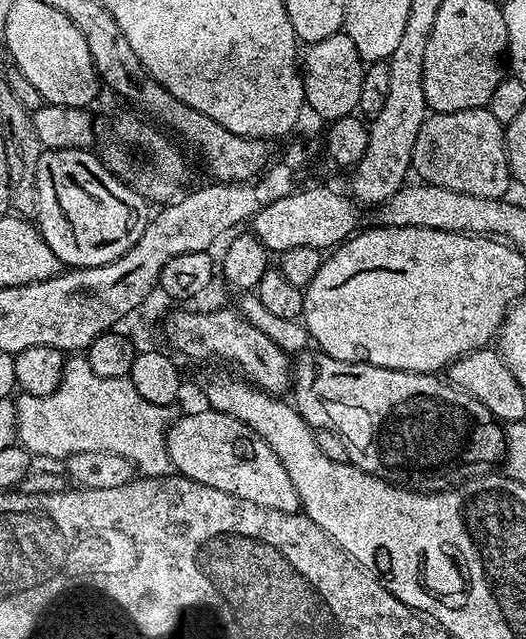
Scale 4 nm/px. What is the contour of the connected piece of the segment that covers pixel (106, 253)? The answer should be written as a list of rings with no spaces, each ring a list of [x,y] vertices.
[[[45,150],[39,156],[37,173],[37,212],[36,225],[41,231],[43,240],[59,256],[66,267],[102,266],[111,264],[123,256],[143,236],[151,217],[150,203],[145,201],[139,192],[123,184],[109,169],[101,163],[96,153],[84,150]]]

